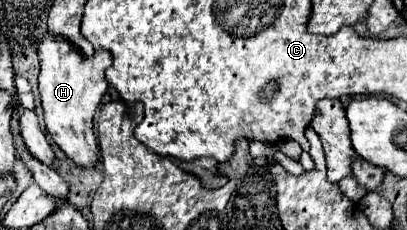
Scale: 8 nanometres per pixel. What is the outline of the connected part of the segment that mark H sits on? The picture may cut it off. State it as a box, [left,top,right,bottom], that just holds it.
[38,32,112,166]

